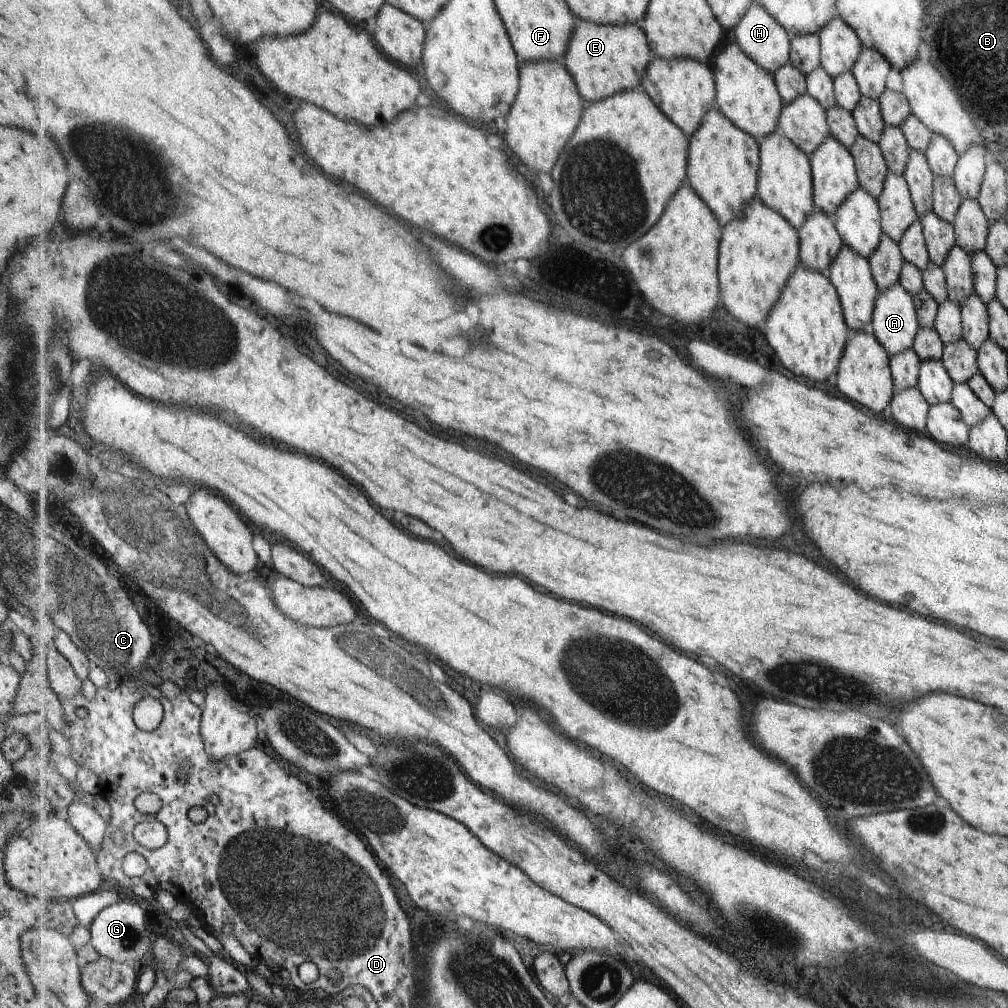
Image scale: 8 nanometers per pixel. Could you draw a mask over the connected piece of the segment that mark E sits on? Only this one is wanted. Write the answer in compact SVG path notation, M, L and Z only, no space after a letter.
M576 16L576 30L563 62L576 80L585 102L591 104L591 102L596 103L608 99L623 91L642 88L642 81L644 76L648 74L648 66L654 57L650 40L641 25L631 23L628 25L604 25L592 23Z

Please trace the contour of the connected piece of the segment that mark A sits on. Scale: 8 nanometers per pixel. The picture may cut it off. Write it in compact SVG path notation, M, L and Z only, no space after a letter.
M900 284L880 292L870 331L880 340L889 356L912 350L920 327L915 310L912 297Z

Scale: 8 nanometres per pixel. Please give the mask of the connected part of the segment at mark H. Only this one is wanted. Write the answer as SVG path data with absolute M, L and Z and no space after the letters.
M759 3L752 5L733 31L740 47L770 73L790 63L792 36Z

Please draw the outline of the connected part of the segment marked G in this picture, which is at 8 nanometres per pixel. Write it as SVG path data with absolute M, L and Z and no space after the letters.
M120 900L104 908L89 927L91 942L103 957L110 958L115 962L137 963L143 956L151 952L153 941L149 938L147 930L147 914L143 906L133 904L127 900Z

